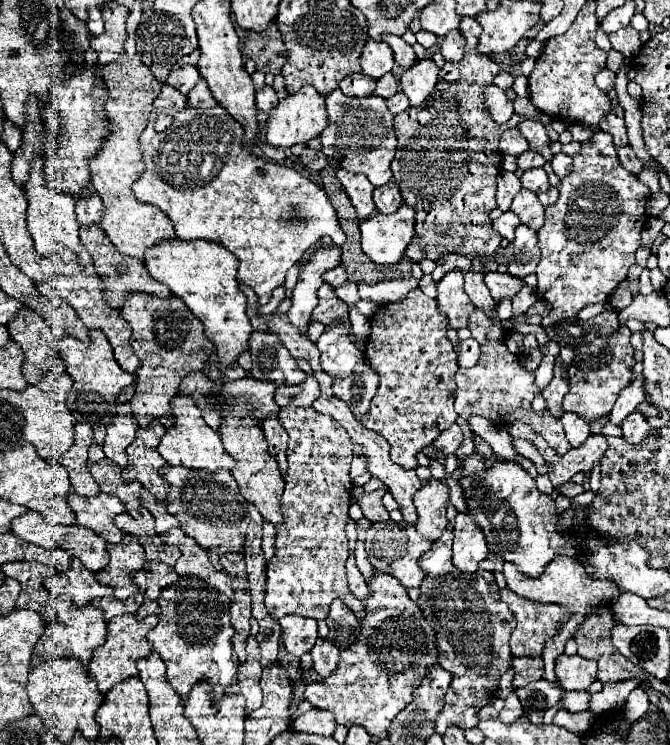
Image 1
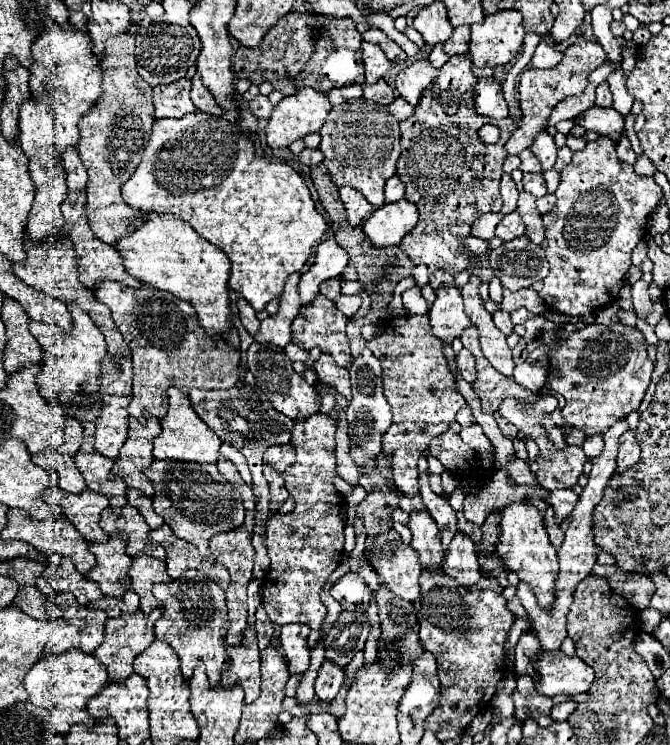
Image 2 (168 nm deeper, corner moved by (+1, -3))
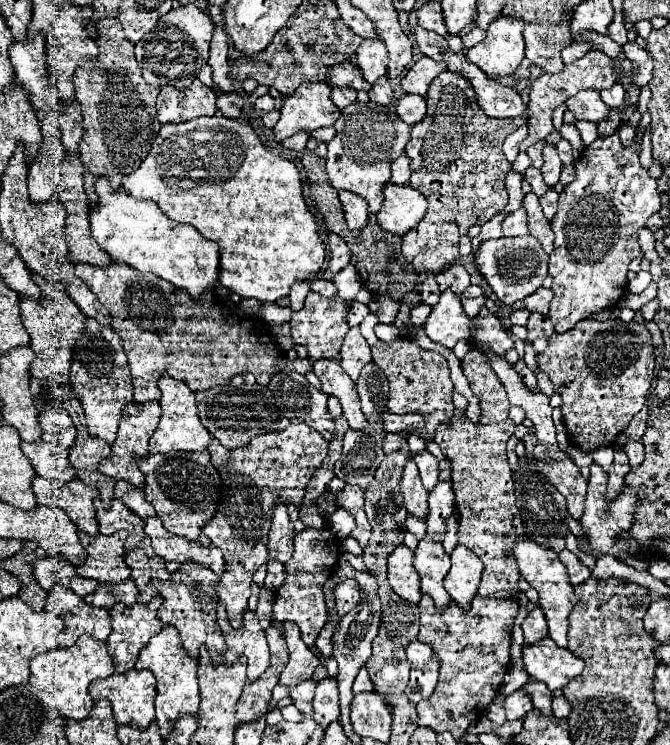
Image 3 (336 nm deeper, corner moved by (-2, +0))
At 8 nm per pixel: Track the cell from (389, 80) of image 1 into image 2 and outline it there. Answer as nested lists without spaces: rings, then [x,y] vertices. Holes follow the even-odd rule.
[[[380,79],[380,81],[374,83],[374,85],[364,83],[362,89],[364,89],[364,97],[366,97],[366,99],[372,99],[372,101],[376,101],[376,103],[380,103],[380,105],[390,105],[390,103],[394,101],[392,87],[390,87],[384,79]]]

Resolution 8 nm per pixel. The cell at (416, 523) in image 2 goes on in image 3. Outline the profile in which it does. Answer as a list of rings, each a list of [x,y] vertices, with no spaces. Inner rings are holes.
[[[423,538],[415,550],[415,570],[421,578],[421,592],[435,602],[437,612],[443,612],[451,604],[451,596],[443,588],[443,578],[449,572],[449,554],[441,544]]]

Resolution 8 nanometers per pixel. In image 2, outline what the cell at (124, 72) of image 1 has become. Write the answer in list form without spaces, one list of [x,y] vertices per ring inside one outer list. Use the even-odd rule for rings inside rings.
[[[124,31],[108,41],[104,57],[100,61],[102,99],[78,123],[78,155],[88,171],[86,217],[94,235],[112,247],[124,235],[130,235],[132,229],[142,227],[146,219],[140,209],[132,209],[130,205],[126,205],[120,195],[122,183],[128,181],[128,177],[136,171],[136,165],[140,163],[142,149],[148,143],[150,127],[156,119],[152,105],[152,87],[136,71],[134,50],[134,33]]]

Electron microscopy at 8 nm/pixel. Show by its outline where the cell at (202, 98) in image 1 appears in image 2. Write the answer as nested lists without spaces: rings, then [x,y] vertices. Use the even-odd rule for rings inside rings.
[[[194,75],[194,79],[192,79],[192,103],[196,105],[198,111],[212,113],[212,115],[224,115],[224,109],[208,93],[208,89],[202,85],[202,79],[198,75]]]

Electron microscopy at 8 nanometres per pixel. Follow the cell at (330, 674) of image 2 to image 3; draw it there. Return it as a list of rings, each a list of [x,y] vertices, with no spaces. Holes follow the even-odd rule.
[[[331,678],[321,680],[315,688],[313,720],[323,728],[339,720],[339,692],[337,692],[337,682]]]

